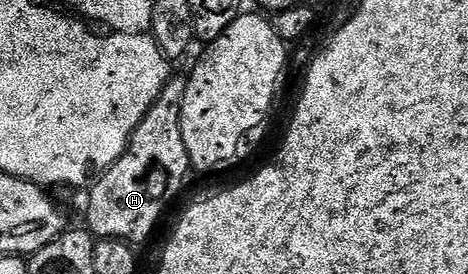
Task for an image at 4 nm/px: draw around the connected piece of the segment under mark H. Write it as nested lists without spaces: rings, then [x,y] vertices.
[[[170,78],[155,105],[151,105],[143,121],[133,130],[125,152],[92,184],[87,227],[97,239],[147,238],[156,229],[169,199],[180,193],[185,178],[191,175],[181,128],[184,92],[185,79]]]

